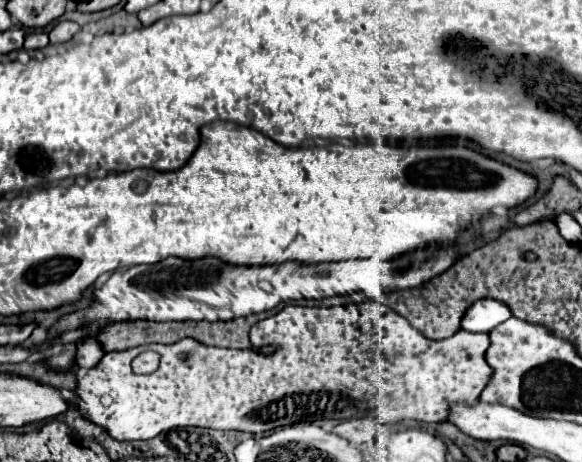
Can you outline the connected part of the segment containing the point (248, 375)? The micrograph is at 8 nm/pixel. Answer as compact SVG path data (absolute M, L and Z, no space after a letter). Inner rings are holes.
M366 301L340 307L296 307L288 305L280 313L258 321L250 331L250 349L206 347L194 339L182 339L174 345L140 345L134 349L106 353L98 365L78 379L76 395L86 403L90 421L104 427L116 441L152 439L174 427L208 427L236 429L262 435L276 427L308 423L316 419L334 419L334 403L340 399L362 403L380 423L396 423L402 419L438 423L446 421L448 407L454 401L478 401L492 369L484 353L490 341L486 333L458 331L444 341L430 341L416 331L402 315L390 307ZM272 345L274 351L264 355L258 349ZM142 351L160 353L160 365L150 375L136 375L130 367L132 359Z

